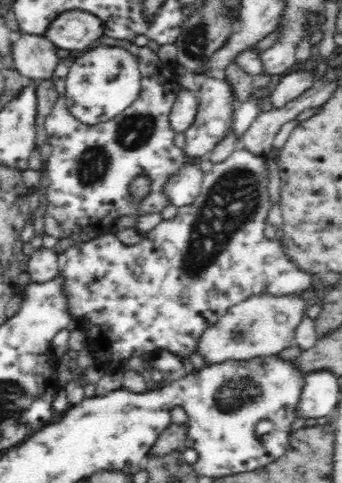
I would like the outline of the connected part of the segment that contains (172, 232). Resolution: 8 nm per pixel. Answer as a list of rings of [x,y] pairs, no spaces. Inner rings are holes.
[[[240,147],[238,150],[231,153],[224,161],[215,163],[209,172],[204,174],[204,182],[202,183],[202,192],[199,197],[196,197],[194,203],[189,206],[177,208],[175,218],[171,220],[162,220],[152,230],[146,233],[146,236],[136,245],[126,245],[114,234],[102,234],[97,238],[92,238],[88,241],[78,241],[74,245],[70,245],[64,251],[58,254],[59,274],[62,277],[63,291],[66,293],[66,304],[68,313],[80,317],[82,329],[88,337],[88,348],[93,352],[94,357],[101,366],[107,368],[109,363],[127,359],[128,357],[138,357],[144,353],[132,353],[132,351],[156,351],[156,349],[166,349],[170,353],[176,355],[191,355],[196,351],[196,345],[200,341],[201,336],[210,327],[214,327],[215,323],[225,314],[225,311],[234,304],[250,298],[252,295],[270,295],[270,296],[286,296],[292,295],[294,292],[308,290],[312,283],[312,274],[302,271],[291,259],[282,251],[282,246],[278,240],[268,240],[264,236],[266,227],[266,219],[268,211],[274,205],[270,201],[268,178],[269,170],[266,165],[266,156],[254,155],[250,150]],[[90,323],[94,325],[94,329],[98,327],[98,331],[90,331],[84,325],[90,327]]]

